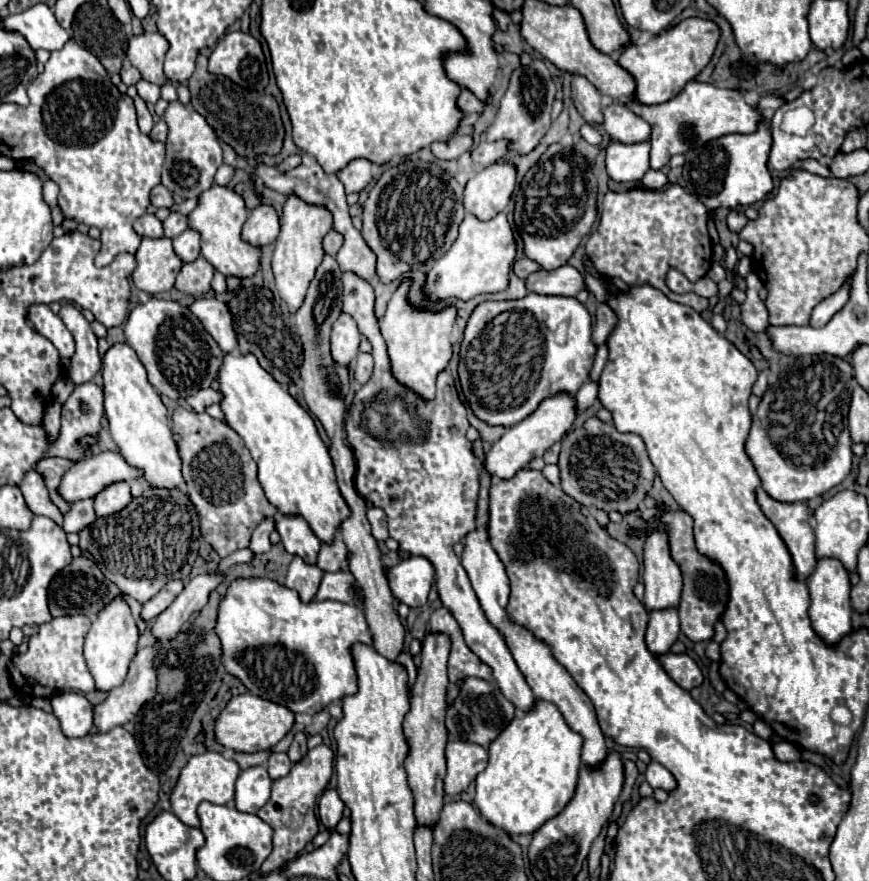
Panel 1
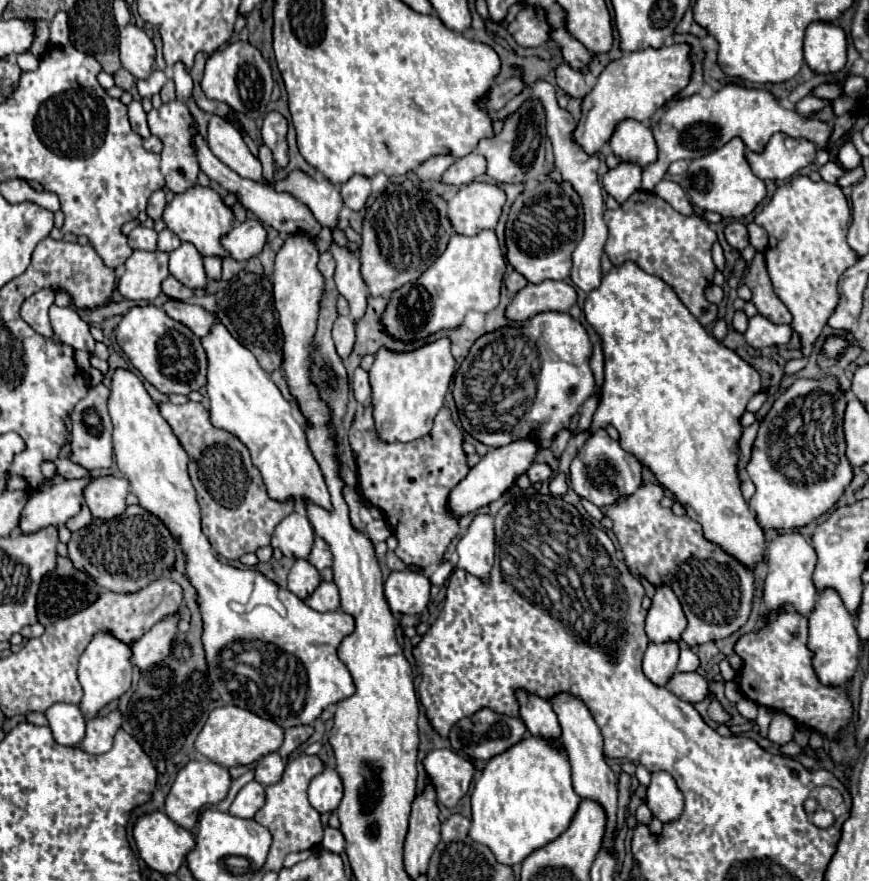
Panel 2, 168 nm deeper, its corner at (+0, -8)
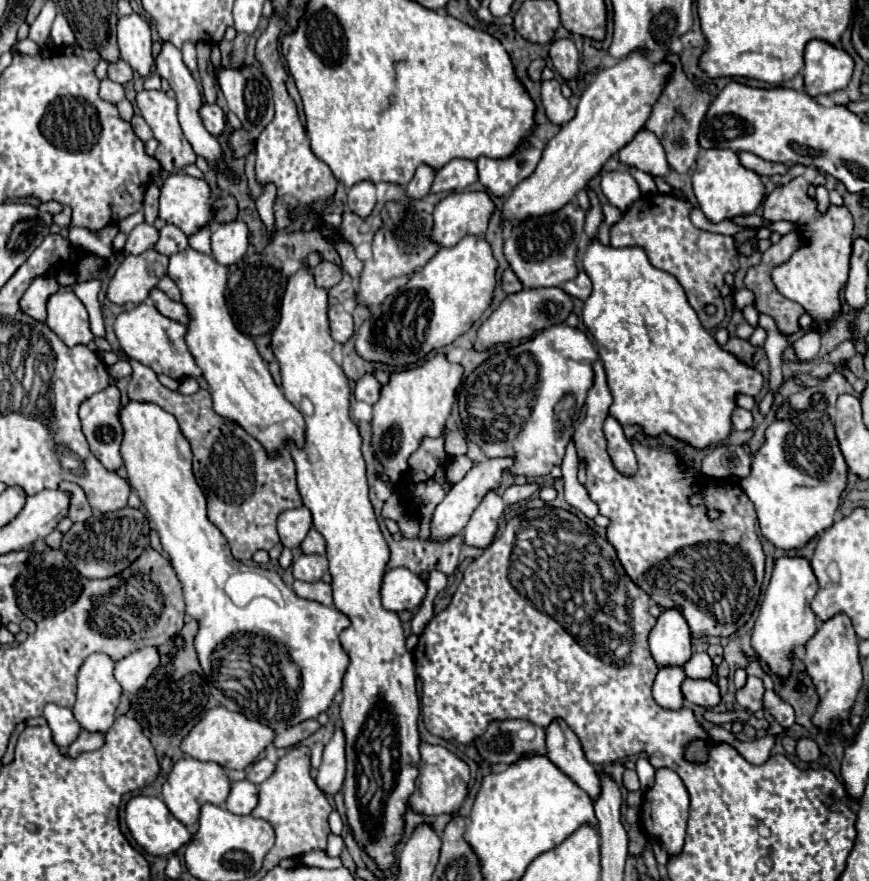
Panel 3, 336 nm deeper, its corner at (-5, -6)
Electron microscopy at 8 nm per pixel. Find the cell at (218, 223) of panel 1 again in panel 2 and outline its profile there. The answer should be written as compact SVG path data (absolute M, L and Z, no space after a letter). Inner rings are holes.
M191 186L189 190L175 194L171 202L167 202L163 210L163 222L171 232L175 232L181 242L191 242L201 256L227 256L225 248L221 246L221 236L231 230L233 212L223 204L219 194L207 186Z

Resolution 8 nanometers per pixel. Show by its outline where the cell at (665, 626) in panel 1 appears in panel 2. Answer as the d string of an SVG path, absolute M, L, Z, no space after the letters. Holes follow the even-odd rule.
M675 642L649 644L643 658L643 672L655 686L667 686L669 678L677 672L679 646Z

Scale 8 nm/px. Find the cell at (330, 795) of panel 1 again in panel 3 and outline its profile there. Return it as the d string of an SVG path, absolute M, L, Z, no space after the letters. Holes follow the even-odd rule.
M338 728L330 742L324 746L322 764L316 774L316 786L326 796L336 796L342 790L346 774L346 756L344 756L344 732Z

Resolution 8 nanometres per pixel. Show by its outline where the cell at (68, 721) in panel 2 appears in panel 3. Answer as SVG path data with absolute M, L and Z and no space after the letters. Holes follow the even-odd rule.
M48 704L44 708L44 718L52 730L54 742L62 750L66 750L82 732L82 726L78 724L78 720L74 718L74 712L70 708L64 708L58 704Z

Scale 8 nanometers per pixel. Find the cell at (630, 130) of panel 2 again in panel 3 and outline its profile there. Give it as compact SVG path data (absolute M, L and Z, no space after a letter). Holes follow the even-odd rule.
M640 130L632 142L628 142L620 152L620 162L626 166L634 166L650 176L666 176L670 170L666 162L664 148L660 140L650 130Z

